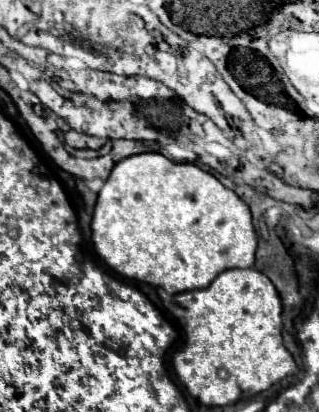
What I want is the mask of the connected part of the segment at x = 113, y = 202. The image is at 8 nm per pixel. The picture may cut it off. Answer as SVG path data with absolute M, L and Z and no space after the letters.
M140 153L140 155L132 155L132 157L126 157L124 161L120 161L120 163L114 165L110 177L106 179L104 187L98 193L98 201L96 201L96 207L94 207L94 215L92 215L90 229L92 229L94 249L108 263L108 267L112 267L116 273L120 273L120 275L124 275L128 279L136 279L136 281L144 281L144 283L162 287L170 295L176 295L176 293L182 293L182 291L204 289L204 287L208 287L216 279L216 275L220 275L226 269L234 269L234 267L248 269L248 267L252 267L254 265L256 245L258 245L256 233L254 233L254 227L252 227L250 209L248 209L248 205L234 191L226 189L214 175L202 171L194 163L174 163L174 161L166 159L160 153Z

